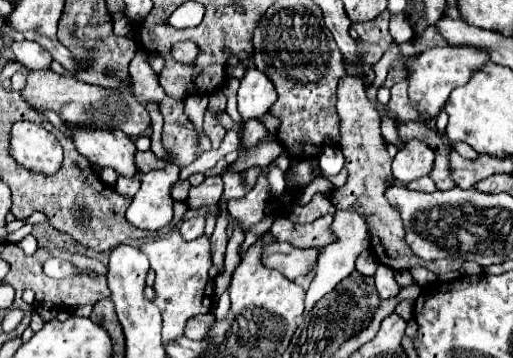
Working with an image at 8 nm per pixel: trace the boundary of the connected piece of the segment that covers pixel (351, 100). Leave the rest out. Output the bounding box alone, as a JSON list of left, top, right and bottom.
[333,76,463,274]

